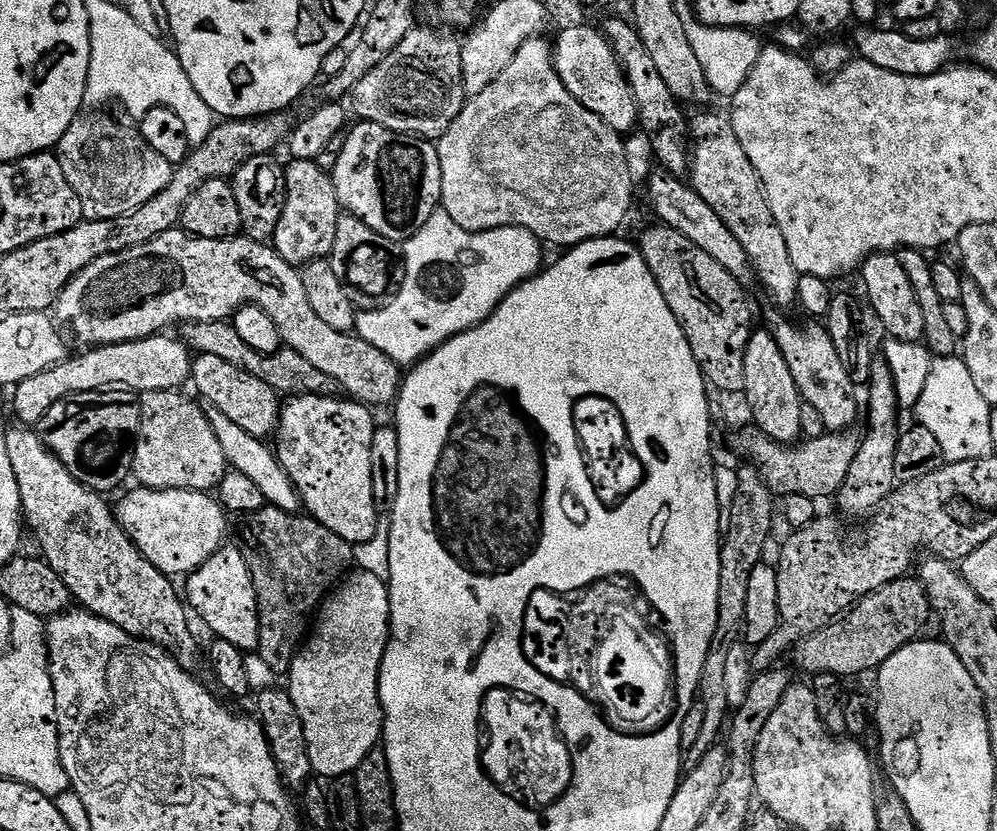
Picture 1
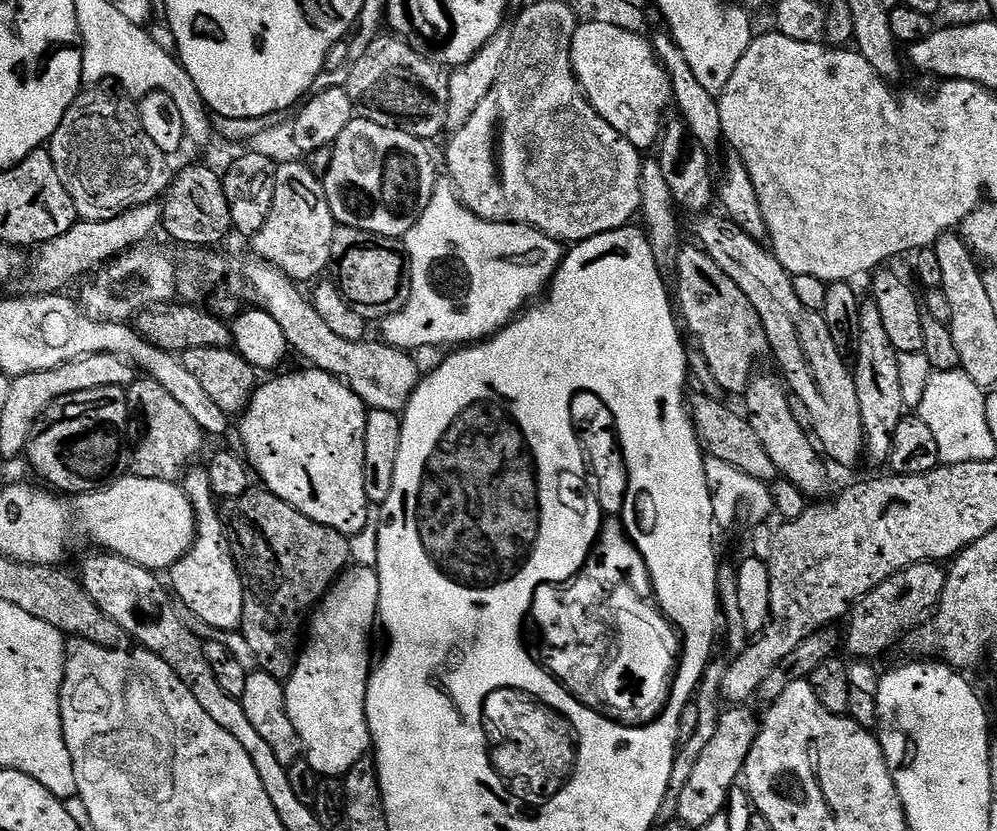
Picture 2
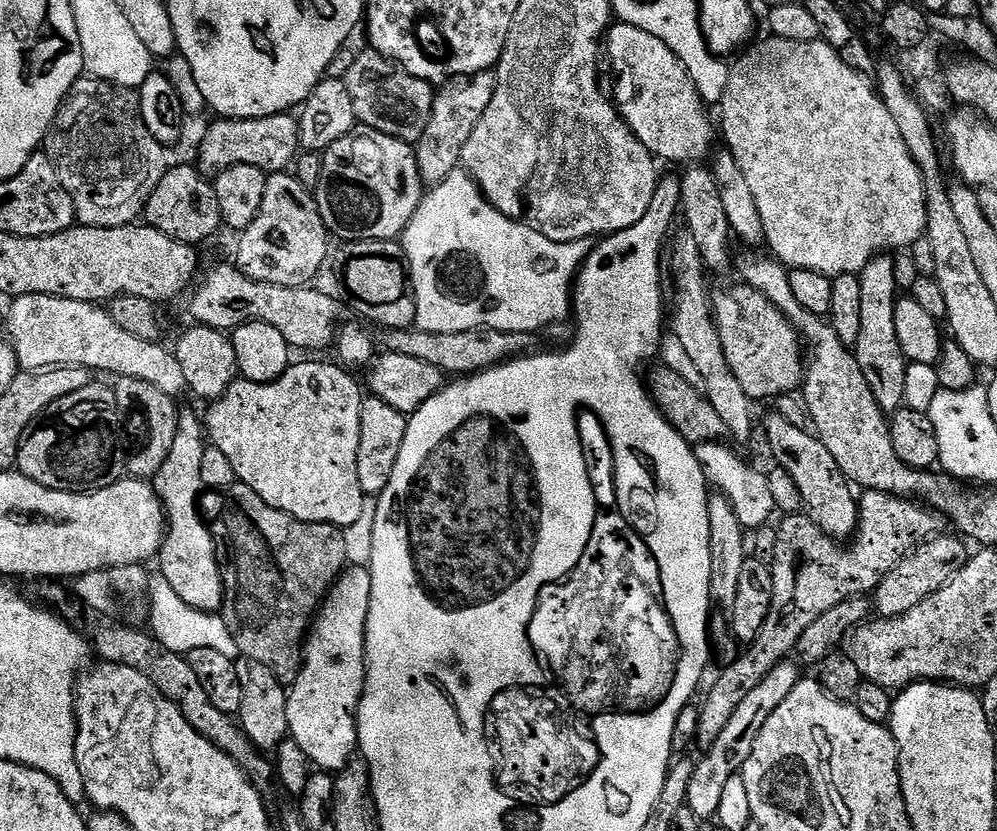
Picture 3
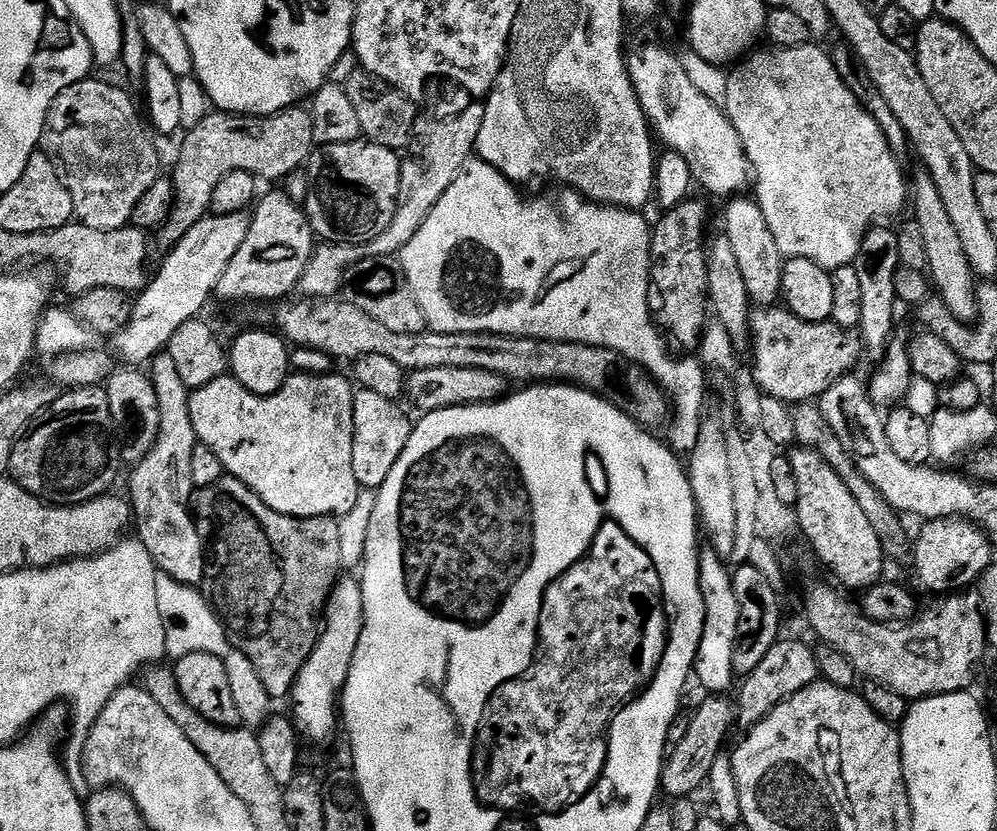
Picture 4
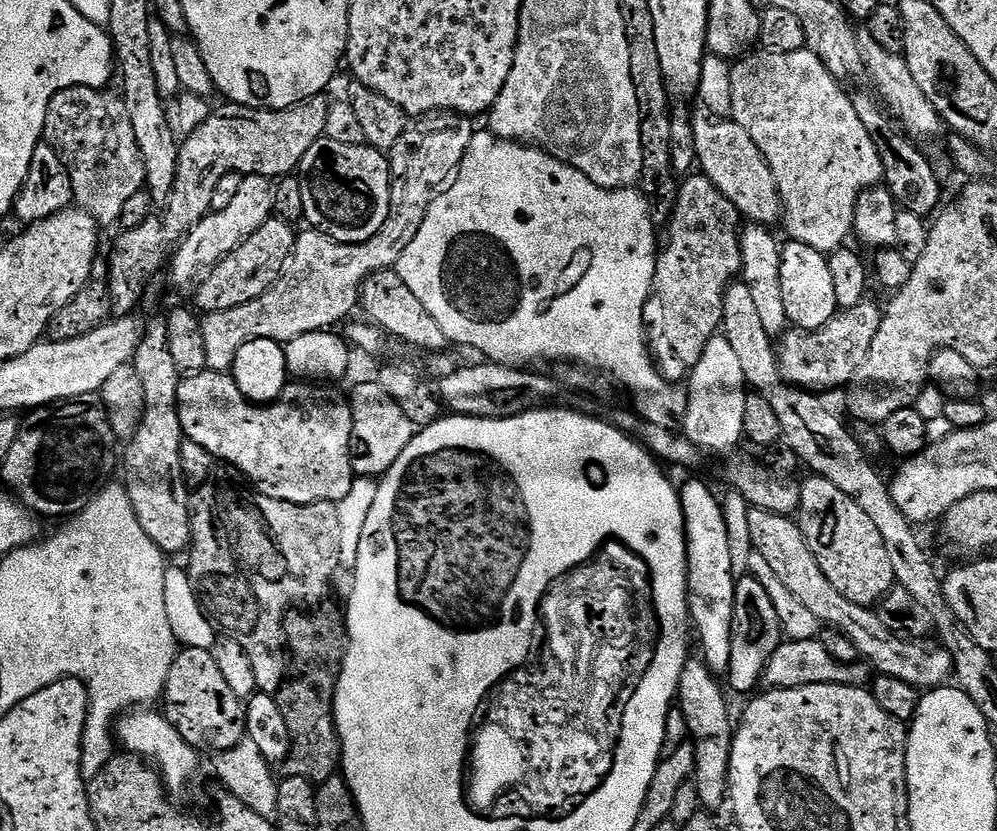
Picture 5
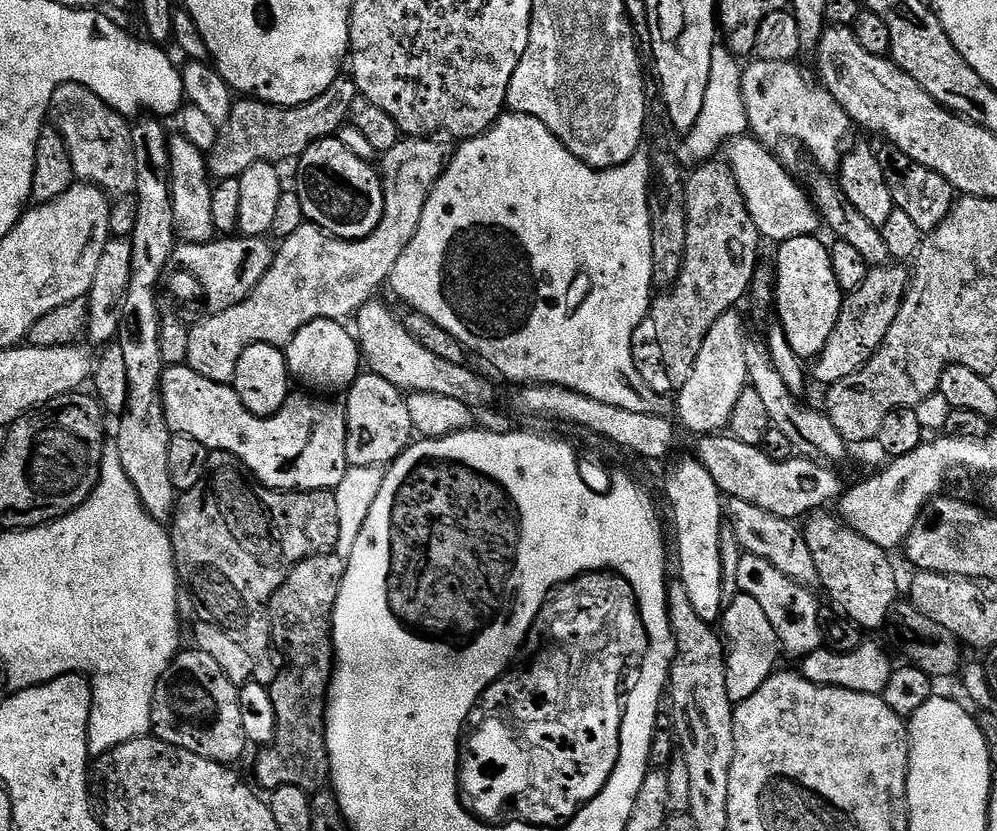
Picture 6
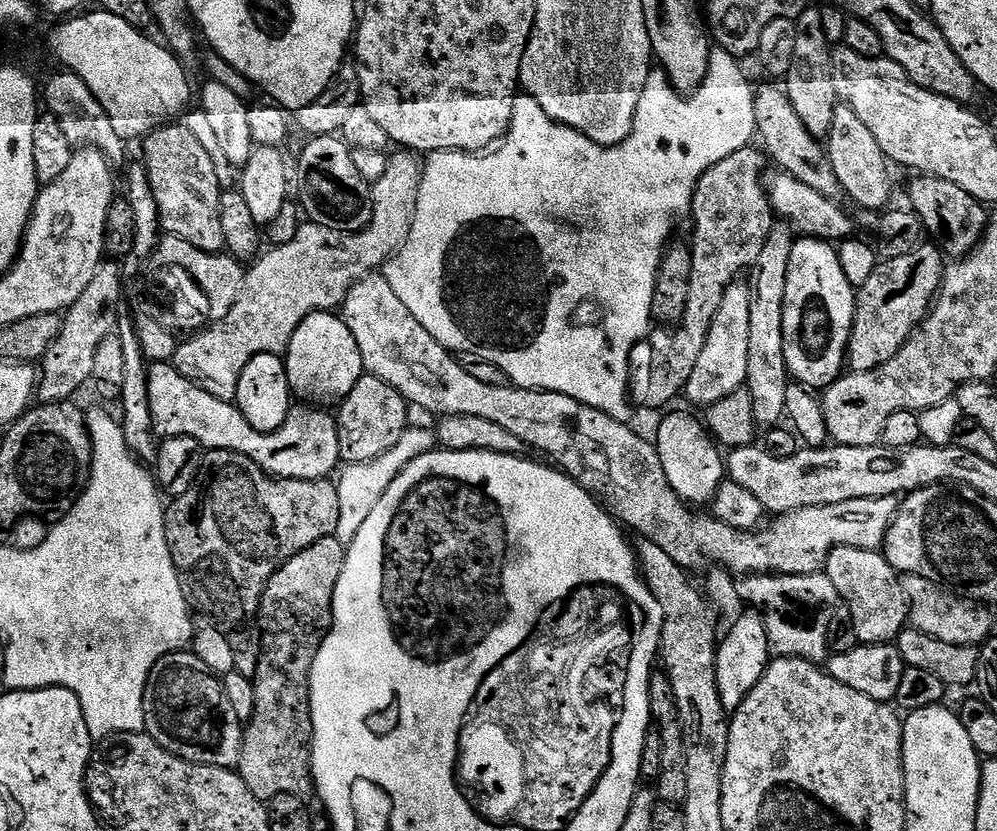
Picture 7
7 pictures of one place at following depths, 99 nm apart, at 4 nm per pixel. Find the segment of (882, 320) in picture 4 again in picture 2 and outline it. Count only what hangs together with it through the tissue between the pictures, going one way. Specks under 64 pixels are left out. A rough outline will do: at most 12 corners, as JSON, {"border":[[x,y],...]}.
{"border":[[861,303],[854,375],[865,457],[882,464],[906,412],[900,353]]}

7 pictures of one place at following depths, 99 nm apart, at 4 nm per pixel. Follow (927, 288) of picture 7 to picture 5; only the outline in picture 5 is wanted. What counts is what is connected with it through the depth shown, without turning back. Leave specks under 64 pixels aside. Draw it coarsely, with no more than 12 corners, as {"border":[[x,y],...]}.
{"border":[[865,298],[818,330],[784,332],[785,381],[817,394],[851,384],[878,334]]}

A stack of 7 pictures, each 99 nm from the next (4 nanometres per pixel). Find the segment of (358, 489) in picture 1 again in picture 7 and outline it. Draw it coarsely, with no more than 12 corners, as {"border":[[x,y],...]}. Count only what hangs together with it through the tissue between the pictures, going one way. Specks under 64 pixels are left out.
{"border":[[171,362],[148,368],[157,437],[250,457],[278,480],[341,463],[336,417],[293,407],[259,432]]}

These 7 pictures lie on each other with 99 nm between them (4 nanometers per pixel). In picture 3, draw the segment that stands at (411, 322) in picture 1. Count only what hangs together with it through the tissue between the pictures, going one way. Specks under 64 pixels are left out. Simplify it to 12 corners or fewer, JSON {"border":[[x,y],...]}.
{"border":[[463,170],[402,237],[415,327],[543,333],[589,241],[559,244]]}

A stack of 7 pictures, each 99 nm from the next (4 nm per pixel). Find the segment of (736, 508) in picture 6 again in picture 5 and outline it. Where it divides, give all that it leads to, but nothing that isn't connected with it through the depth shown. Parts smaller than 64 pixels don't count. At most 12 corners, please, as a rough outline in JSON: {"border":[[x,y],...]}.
{"border":[[750,507],[753,550],[879,675],[921,690],[952,676],[943,644],[905,638],[842,598],[799,523]]}

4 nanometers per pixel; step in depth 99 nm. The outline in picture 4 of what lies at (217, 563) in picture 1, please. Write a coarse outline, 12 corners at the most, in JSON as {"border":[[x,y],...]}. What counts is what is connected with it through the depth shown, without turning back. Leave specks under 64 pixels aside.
{"border":[[165,350],[150,362],[158,438],[128,484],[159,571],[203,585],[190,505],[190,389]]}

